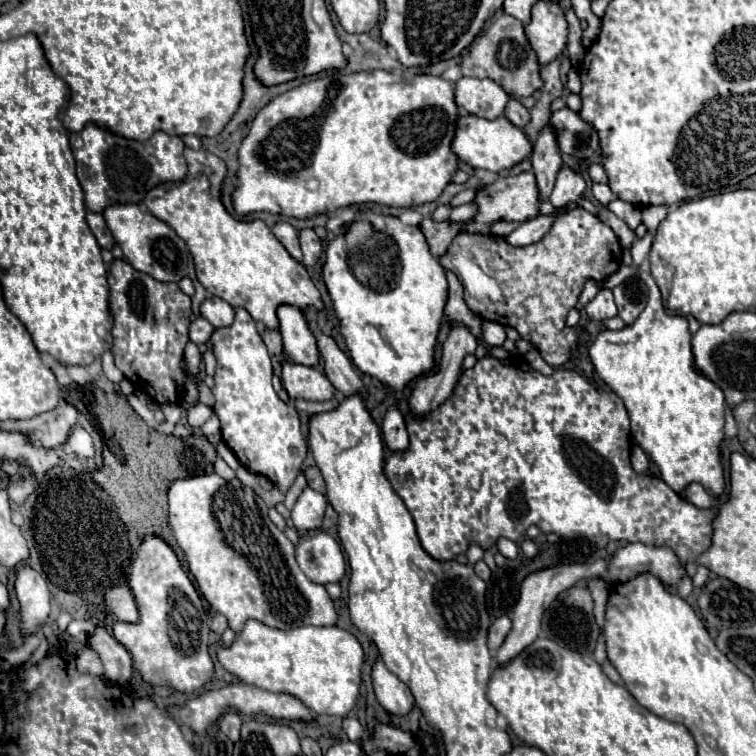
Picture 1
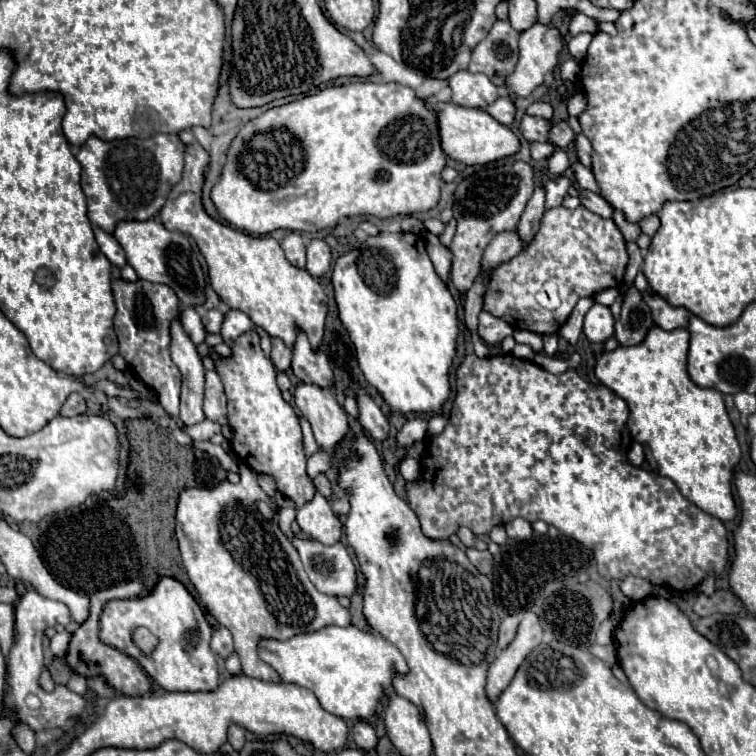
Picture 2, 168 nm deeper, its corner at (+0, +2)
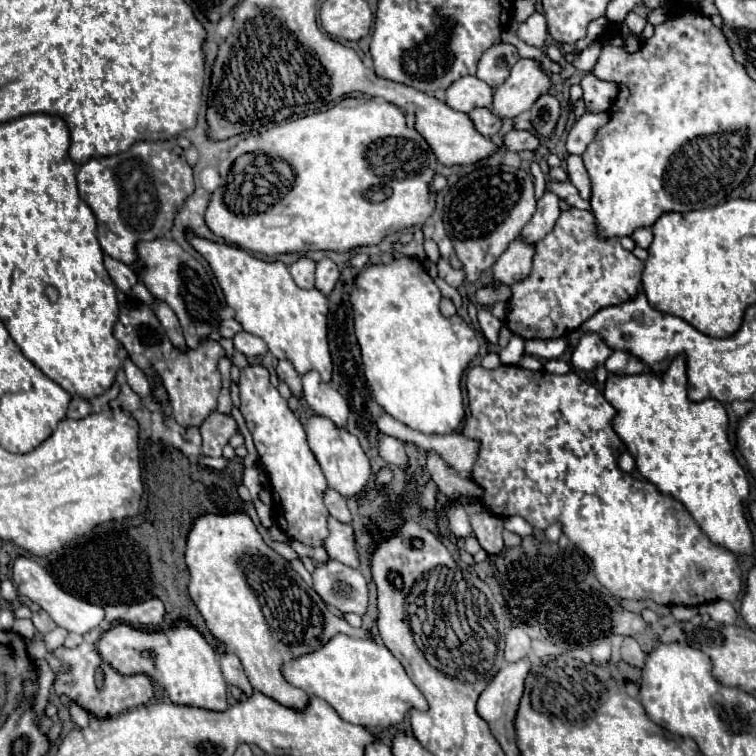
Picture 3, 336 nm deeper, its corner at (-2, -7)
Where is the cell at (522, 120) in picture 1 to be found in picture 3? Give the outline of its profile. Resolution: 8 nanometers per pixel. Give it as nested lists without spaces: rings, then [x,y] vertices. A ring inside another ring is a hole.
[[[474,109],[468,113],[468,117],[472,119],[476,131],[484,137],[492,137],[494,133],[498,133],[498,129],[502,125],[502,121],[494,113],[490,113],[488,109]]]

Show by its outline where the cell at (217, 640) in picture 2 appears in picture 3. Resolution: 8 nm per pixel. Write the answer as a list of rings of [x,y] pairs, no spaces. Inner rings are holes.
[[[230,651],[224,653],[220,657],[220,665],[222,665],[222,673],[224,673],[224,679],[228,681],[228,685],[234,685],[234,687],[242,689],[244,695],[248,695],[248,697],[254,693],[248,677],[244,675],[242,663],[240,663],[240,659],[234,653],[230,653]]]

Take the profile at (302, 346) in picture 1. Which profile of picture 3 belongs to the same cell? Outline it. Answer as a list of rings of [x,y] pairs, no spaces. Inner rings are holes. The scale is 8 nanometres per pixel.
[[[310,371],[302,375],[302,387],[304,387],[304,399],[316,415],[330,419],[336,427],[342,429],[346,427],[350,413],[348,403],[330,383],[324,383],[316,371]]]

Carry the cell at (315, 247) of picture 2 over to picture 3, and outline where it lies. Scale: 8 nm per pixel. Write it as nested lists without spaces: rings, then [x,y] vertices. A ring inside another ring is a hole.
[[[322,259],[316,263],[316,289],[322,291],[324,295],[332,293],[338,277],[340,277],[340,271],[338,271],[334,261]]]

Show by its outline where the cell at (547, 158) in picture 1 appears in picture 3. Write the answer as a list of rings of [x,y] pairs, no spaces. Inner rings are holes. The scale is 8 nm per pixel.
[[[518,237],[504,253],[502,257],[494,263],[494,285],[514,285],[522,279],[528,277],[530,267],[532,267],[532,257],[534,257],[534,247],[528,243],[522,243]]]

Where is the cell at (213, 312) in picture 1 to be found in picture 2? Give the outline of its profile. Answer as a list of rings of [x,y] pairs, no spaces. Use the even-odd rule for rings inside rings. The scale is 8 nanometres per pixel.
[[[228,310],[226,316],[224,316],[220,334],[222,334],[224,342],[232,342],[232,340],[236,340],[240,334],[248,332],[250,328],[252,328],[252,322],[250,322],[250,318],[248,318],[244,312],[240,312],[240,310]]]

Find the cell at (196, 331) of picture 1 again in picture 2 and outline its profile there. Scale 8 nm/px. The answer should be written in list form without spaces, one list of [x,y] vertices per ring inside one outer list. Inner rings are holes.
[[[208,310],[202,316],[202,324],[204,324],[208,334],[218,334],[222,320],[224,320],[224,312],[222,310]]]

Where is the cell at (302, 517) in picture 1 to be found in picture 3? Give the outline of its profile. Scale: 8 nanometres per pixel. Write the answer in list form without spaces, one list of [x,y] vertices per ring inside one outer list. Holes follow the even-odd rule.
[[[334,517],[328,519],[328,527],[330,527],[330,535],[324,541],[324,547],[330,555],[330,559],[336,559],[348,567],[358,569],[360,561],[358,561],[358,553],[356,553],[356,539],[354,539],[354,529],[352,525],[344,525],[340,521],[336,521]]]

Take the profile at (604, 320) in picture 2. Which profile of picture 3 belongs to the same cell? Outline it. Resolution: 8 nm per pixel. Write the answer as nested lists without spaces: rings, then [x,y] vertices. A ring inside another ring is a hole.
[[[584,333],[574,347],[572,353],[572,367],[582,371],[594,371],[598,365],[610,357],[612,349],[594,333]]]

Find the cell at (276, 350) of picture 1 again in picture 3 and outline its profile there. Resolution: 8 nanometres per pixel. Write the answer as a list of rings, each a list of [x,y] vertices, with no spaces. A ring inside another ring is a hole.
[[[282,359],[282,361],[278,363],[278,367],[276,367],[276,373],[278,373],[278,379],[284,381],[284,383],[292,389],[294,397],[300,399],[300,397],[302,397],[302,383],[300,383],[300,375],[296,373],[294,365],[292,365],[288,359]]]

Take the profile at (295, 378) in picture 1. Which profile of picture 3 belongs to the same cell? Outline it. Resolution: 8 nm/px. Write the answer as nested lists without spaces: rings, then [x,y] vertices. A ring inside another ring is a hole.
[[[320,415],[310,417],[310,421],[306,425],[306,433],[308,433],[308,445],[318,459],[318,463],[328,479],[328,485],[332,489],[336,489],[344,499],[358,497],[366,489],[370,475],[372,475],[368,457],[364,455],[358,439],[352,433],[348,433],[346,429],[334,427],[334,423],[330,423],[330,419],[320,417]]]

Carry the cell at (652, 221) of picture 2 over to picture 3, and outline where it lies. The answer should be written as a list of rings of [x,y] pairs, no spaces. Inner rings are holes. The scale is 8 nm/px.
[[[636,229],[632,233],[632,241],[642,247],[642,249],[648,249],[648,245],[652,243],[652,231],[650,229]]]

